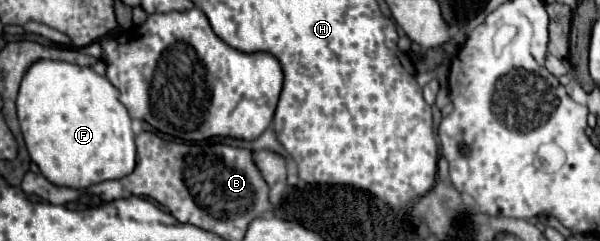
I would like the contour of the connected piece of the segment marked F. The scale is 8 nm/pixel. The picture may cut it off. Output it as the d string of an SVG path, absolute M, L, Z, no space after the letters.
M42 59L26 71L16 105L30 159L50 183L86 189L134 171L132 119L118 101L118 89L106 77L94 73L92 67Z

